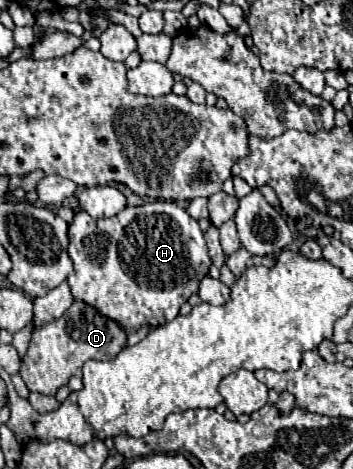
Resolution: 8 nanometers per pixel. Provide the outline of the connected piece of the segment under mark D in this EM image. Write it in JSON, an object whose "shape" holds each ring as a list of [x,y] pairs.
{"shape":[[[75,300],[71,308],[57,320],[33,330],[29,350],[21,360],[21,378],[29,392],[55,396],[61,386],[69,384],[71,376],[81,378],[81,368],[89,360],[113,360],[127,346],[127,332],[115,320],[101,316],[97,308]]]}

